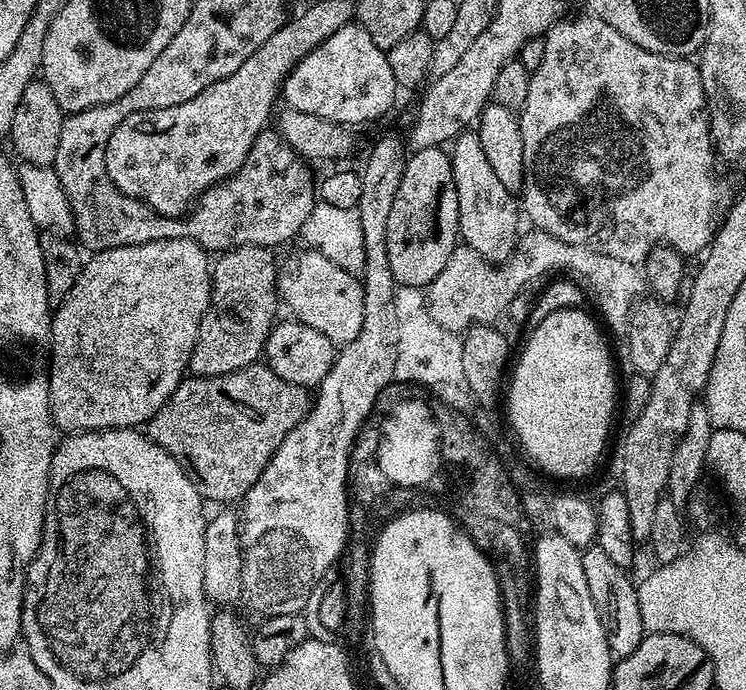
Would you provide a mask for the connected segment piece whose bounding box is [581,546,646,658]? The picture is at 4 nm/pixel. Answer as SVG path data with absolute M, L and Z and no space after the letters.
M592 546L583 553L582 567L586 574L586 583L596 604L602 626L605 628L609 650L613 657L623 658L634 654L644 641L646 629L642 622L642 610L638 606L637 585L628 581L629 573L625 569L614 566L610 558L598 546Z

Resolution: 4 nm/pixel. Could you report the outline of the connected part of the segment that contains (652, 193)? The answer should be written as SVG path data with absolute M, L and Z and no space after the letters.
M591 14L583 15L576 16L573 20L561 19L548 29L543 37L542 66L531 73L530 90L526 90L524 107L518 112L524 147L522 212L527 223L529 220L533 229L549 232L551 236L567 244L586 244L602 254L610 254L610 258L622 258L622 262L637 266L645 263L657 245L672 248L684 258L690 258L695 252L703 253L716 235L722 213L729 207L730 195L728 196L727 186L716 173L718 157L712 143L712 131L708 129L708 105L704 99L699 67L688 58L663 56L650 50L642 50L634 42L630 42L630 38L618 34L618 30L614 30L614 26L610 26L607 20L599 20Z

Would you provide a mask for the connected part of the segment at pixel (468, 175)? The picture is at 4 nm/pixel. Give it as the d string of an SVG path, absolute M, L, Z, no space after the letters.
M465 130L451 141L450 159L452 177L458 190L459 239L467 247L478 250L478 254L482 254L487 260L507 260L516 250L522 216L518 211L517 197L510 190L506 190L502 182L498 182L494 166L490 166L489 160L486 159L486 150L482 150L479 131Z

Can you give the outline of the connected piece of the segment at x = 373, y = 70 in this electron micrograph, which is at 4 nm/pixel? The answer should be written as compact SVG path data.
M353 22L342 26L338 34L330 34L322 46L306 54L284 79L282 96L285 101L288 99L287 107L349 126L386 115L396 100L398 85L385 49L380 49L371 35L369 29Z

